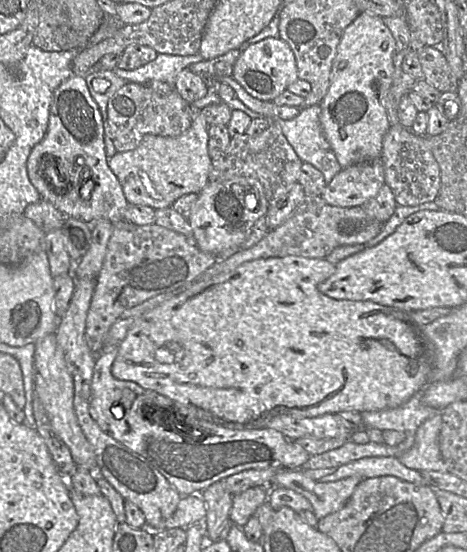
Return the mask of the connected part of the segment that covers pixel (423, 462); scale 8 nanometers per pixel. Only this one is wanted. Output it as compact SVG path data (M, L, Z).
M440 413L419 426L413 446L399 456L398 460L408 468L425 471L448 471L439 447L442 426Z

